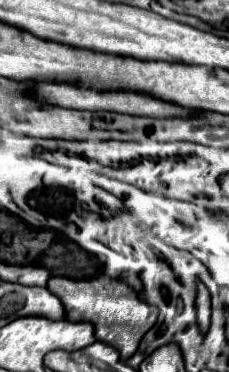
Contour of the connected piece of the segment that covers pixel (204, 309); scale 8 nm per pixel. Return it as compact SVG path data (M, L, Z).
M199 283L199 295L197 295L197 319L199 319L199 327L203 331L207 331L209 327L209 315L211 315L211 303L209 303L209 295L205 291L205 285Z

